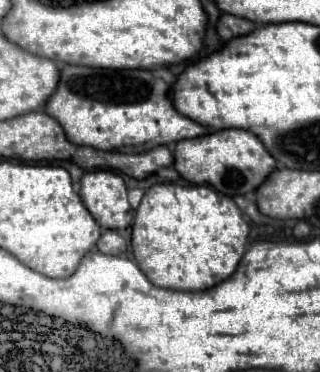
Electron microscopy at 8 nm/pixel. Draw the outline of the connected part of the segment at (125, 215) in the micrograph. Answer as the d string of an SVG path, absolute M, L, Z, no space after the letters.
M89 171L81 177L81 201L103 229L125 229L133 221L127 187L113 171Z

